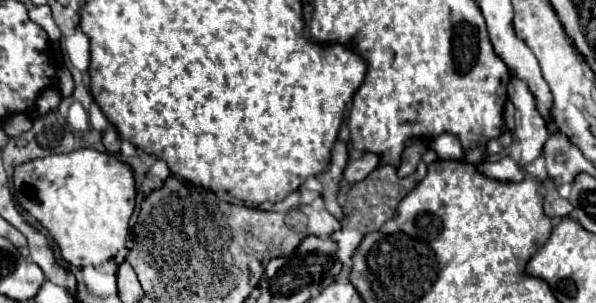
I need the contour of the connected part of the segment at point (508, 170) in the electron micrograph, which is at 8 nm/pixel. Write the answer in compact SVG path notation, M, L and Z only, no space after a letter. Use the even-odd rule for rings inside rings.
M509 156L497 162L484 162L478 166L482 174L494 180L510 180L510 182L520 182L526 178L526 172Z

